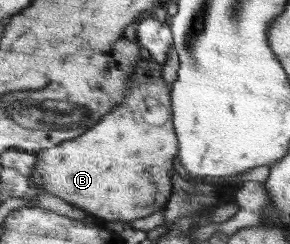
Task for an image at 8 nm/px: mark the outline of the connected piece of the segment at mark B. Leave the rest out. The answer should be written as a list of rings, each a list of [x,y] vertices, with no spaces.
[[[140,54],[140,61],[134,67],[134,72],[130,75],[130,81],[126,85],[126,94],[124,101],[120,103],[117,107],[113,108],[107,115],[104,115],[91,129],[88,129],[83,135],[77,136],[75,139],[70,139],[69,141],[64,141],[59,145],[43,150],[36,154],[37,165],[35,165],[35,173],[33,177],[29,178],[30,186],[32,188],[31,194],[34,191],[34,186],[36,188],[41,188],[43,191],[63,199],[65,203],[73,207],[78,207],[82,209],[91,218],[94,218],[99,224],[104,224],[108,222],[118,222],[123,221],[126,225],[136,219],[147,218],[155,213],[155,211],[161,211],[165,209],[168,198],[171,195],[173,189],[171,183],[171,172],[175,169],[179,169],[173,166],[173,157],[177,157],[178,151],[178,141],[176,138],[176,133],[172,122],[172,109],[170,104],[170,88],[165,83],[165,80],[161,77],[161,69],[163,65],[157,63],[152,57],[150,60],[146,60]]]

